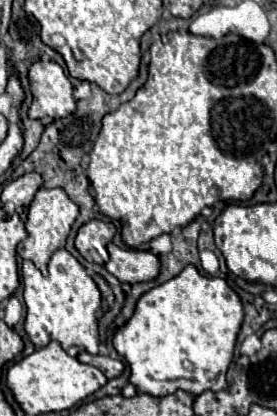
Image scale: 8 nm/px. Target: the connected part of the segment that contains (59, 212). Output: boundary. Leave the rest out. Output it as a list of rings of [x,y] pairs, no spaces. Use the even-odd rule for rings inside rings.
[[[41,187],[29,207],[29,215],[27,215],[27,239],[23,241],[23,249],[17,249],[17,255],[21,259],[29,259],[37,265],[37,269],[45,275],[47,271],[47,263],[51,259],[51,255],[61,249],[65,245],[65,239],[71,231],[73,221],[79,215],[79,207],[67,197],[67,193],[63,189],[47,189]]]

